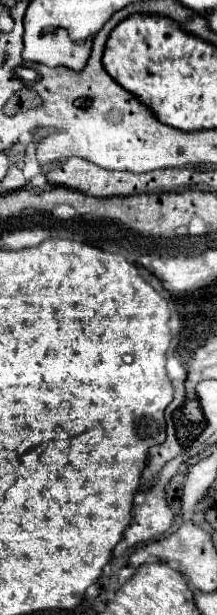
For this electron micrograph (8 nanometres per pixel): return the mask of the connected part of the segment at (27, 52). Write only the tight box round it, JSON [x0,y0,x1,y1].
[23,34,87,70]

